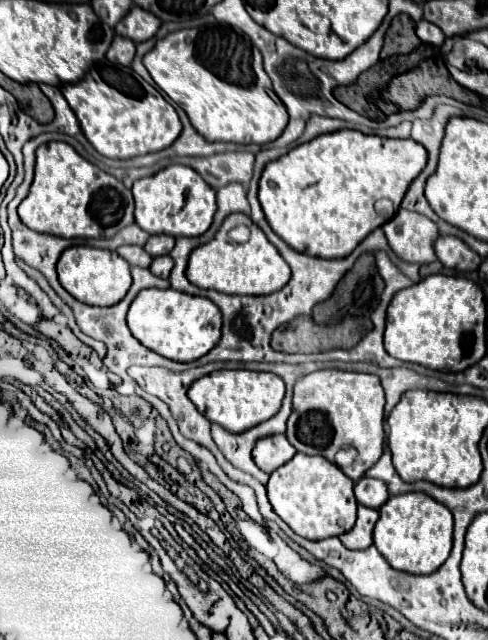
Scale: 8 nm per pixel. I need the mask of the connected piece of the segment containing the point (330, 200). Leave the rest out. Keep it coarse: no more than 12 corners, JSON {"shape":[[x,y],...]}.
{"shape":[[357,130],[269,162],[259,202],[293,250],[345,258],[427,150]]}

